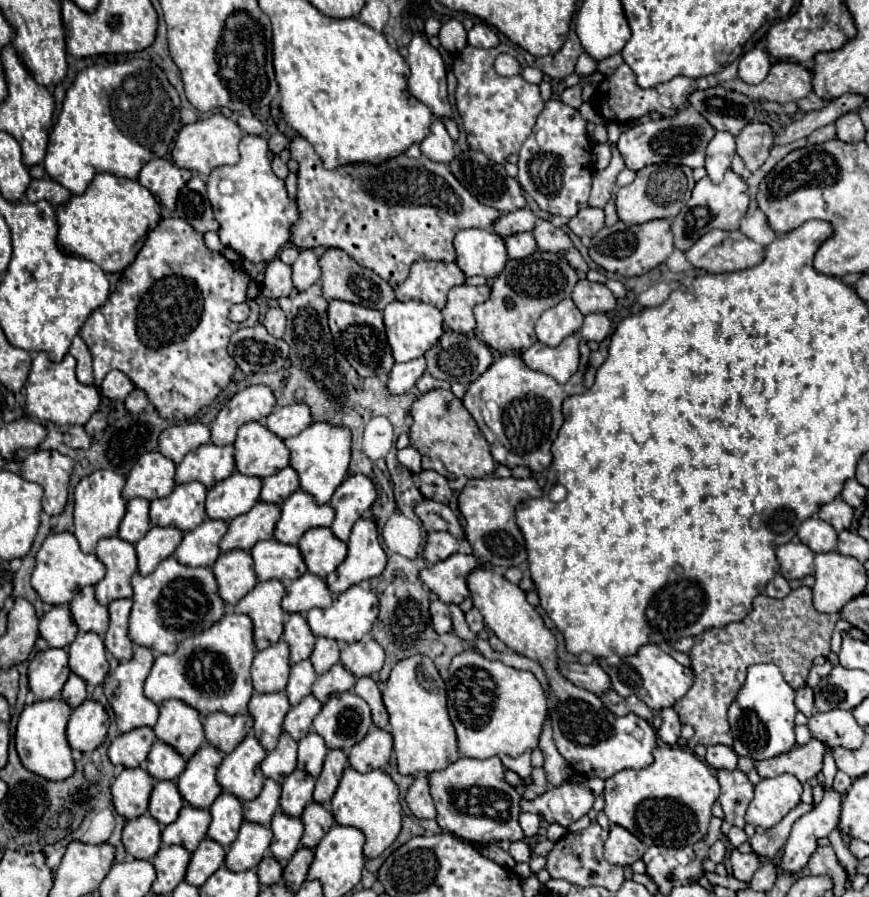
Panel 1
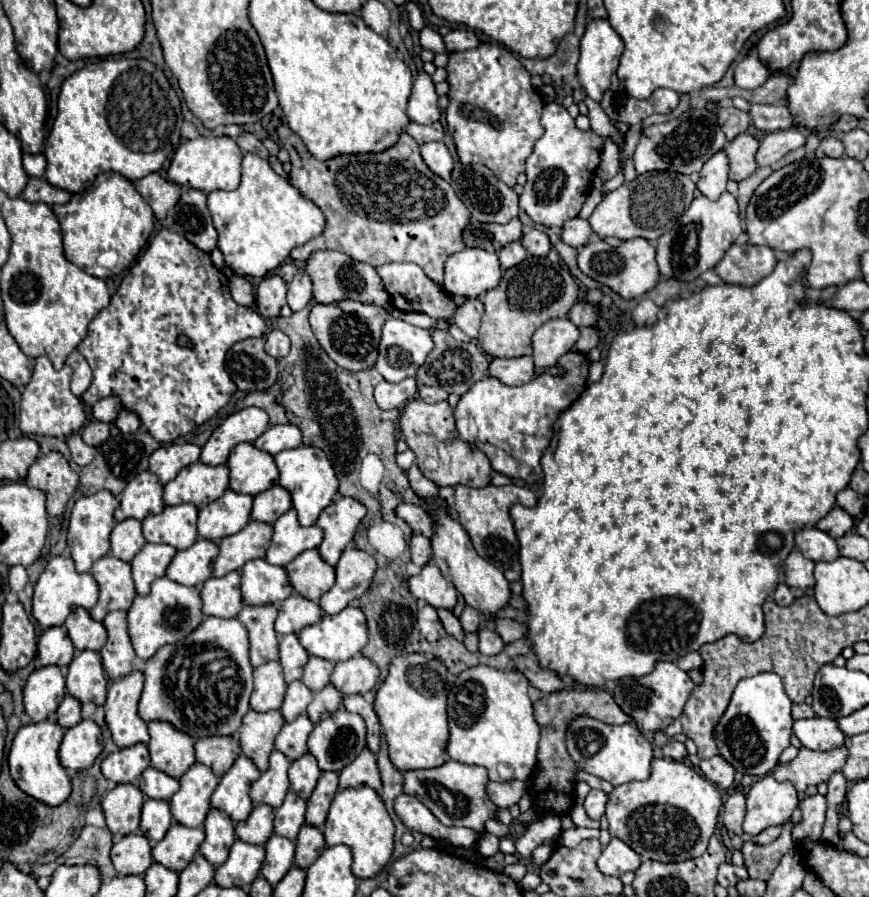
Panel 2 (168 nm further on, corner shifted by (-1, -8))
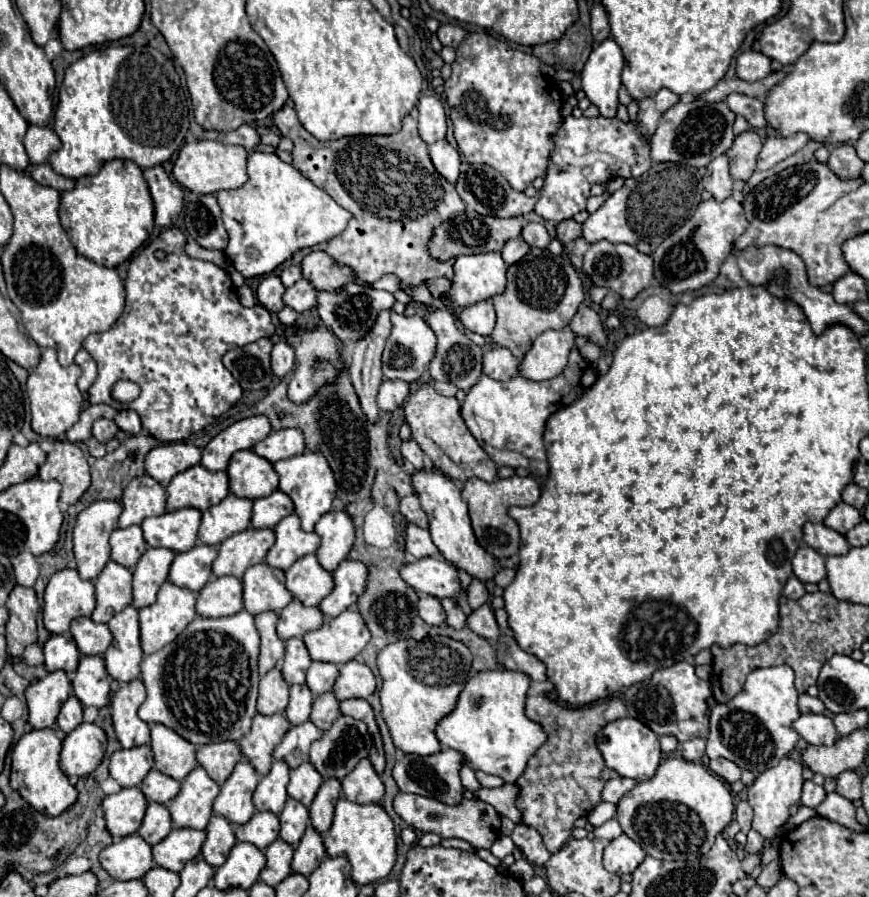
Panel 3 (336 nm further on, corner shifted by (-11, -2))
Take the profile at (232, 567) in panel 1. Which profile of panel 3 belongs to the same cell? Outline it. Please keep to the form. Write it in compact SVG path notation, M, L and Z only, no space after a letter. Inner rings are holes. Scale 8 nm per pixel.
M211 578L197 594L197 614L201 618L223 618L243 610L243 586L239 578Z

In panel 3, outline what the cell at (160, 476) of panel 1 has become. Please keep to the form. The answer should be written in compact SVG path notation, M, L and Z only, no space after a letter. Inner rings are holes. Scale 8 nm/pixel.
M145 474L131 480L121 496L123 512L119 516L117 528L141 524L149 516L165 514L165 498L165 488L151 476Z

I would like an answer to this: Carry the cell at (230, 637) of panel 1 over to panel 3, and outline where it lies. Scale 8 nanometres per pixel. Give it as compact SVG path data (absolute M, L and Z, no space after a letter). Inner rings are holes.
M245 610L225 618L195 618L171 644L159 652L141 660L141 680L147 688L147 698L139 706L139 718L147 724L157 722L195 746L241 740L251 730L257 700L257 656L259 656L259 634L253 616Z

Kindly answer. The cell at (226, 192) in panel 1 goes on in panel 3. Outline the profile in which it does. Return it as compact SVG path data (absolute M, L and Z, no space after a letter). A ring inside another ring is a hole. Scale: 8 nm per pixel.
M251 154L247 160L247 172L249 180L239 190L217 192L223 224L229 234L225 254L243 278L271 274L297 250L327 242L345 230L351 214L325 190L317 188L299 170L285 164L275 154Z

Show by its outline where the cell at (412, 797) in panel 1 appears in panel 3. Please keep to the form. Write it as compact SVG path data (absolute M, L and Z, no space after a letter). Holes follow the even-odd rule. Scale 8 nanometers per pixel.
M399 792L393 800L393 810L401 816L403 822L413 826L413 830L419 830L423 834L435 832L441 838L459 838L459 840L469 842L475 848L491 848L491 844L497 840L499 828L501 828L501 816L497 814L497 810L491 804L485 804L481 800L463 798L459 804L449 806L449 804L437 802L435 798Z

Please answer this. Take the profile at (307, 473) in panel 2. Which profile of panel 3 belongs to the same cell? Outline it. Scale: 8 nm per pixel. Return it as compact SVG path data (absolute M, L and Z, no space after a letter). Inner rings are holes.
M305 450L299 456L293 456L289 460L281 460L277 464L273 464L275 472L279 474L279 490L285 492L295 506L295 514L301 518L301 530L305 532L313 532L315 522L327 514L331 510L331 502L335 498L337 492L337 484L335 484L335 476L327 464L327 460L323 458L321 452L309 452Z

